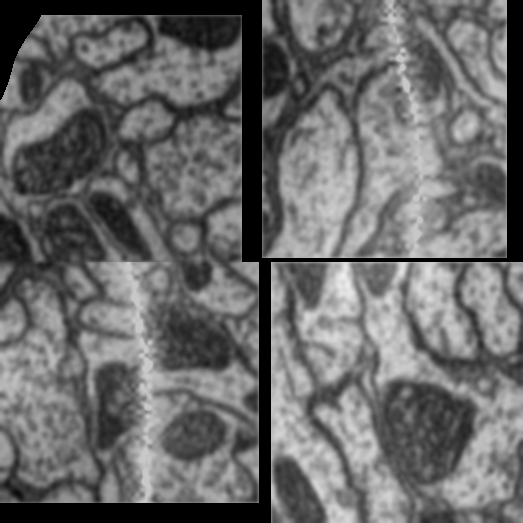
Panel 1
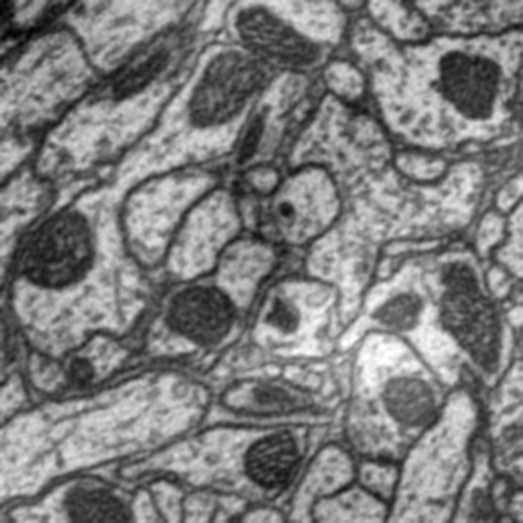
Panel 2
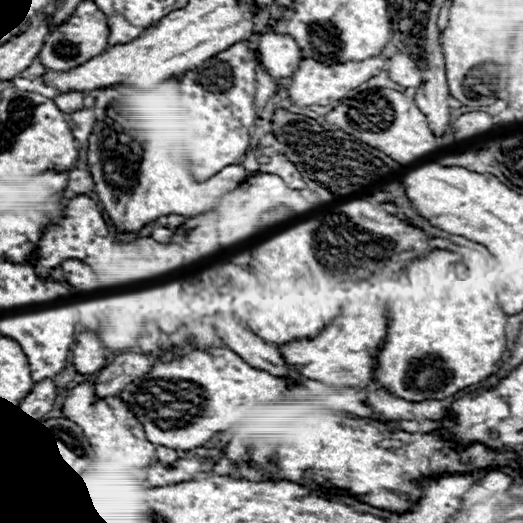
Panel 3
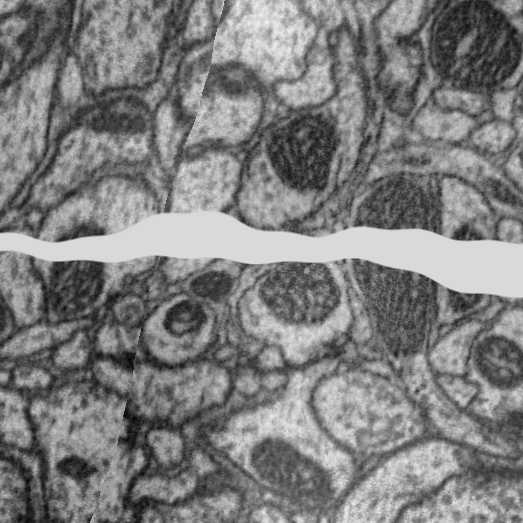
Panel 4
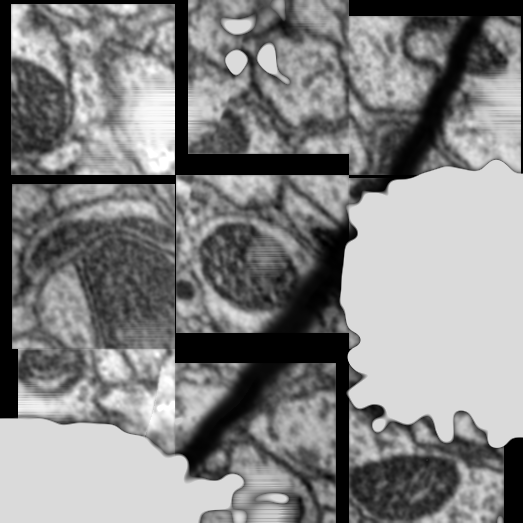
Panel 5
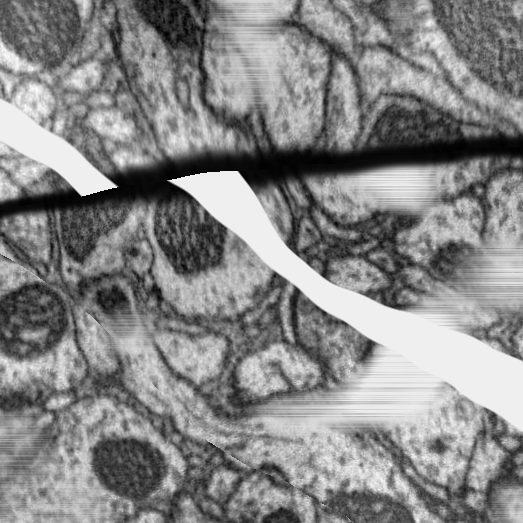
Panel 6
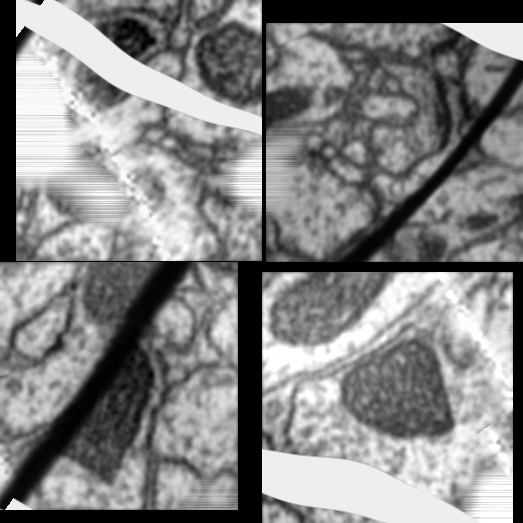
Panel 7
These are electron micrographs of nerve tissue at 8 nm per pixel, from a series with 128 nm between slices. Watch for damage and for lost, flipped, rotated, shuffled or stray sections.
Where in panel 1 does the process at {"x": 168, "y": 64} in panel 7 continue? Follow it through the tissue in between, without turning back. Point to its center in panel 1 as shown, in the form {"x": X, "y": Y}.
{"x": 471, "y": 40}

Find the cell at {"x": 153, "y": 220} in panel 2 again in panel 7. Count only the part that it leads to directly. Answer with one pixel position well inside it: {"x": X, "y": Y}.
{"x": 8, "y": 295}

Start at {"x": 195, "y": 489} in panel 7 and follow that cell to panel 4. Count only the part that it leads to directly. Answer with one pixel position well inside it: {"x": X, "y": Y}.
{"x": 461, "y": 212}

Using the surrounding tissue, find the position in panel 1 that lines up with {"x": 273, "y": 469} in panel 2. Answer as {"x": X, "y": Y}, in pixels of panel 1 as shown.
{"x": 427, "y": 80}

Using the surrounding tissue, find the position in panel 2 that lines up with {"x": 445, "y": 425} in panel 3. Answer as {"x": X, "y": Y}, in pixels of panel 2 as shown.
{"x": 10, "y": 224}

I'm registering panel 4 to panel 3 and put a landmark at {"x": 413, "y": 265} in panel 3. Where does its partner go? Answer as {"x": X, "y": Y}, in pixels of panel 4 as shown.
{"x": 318, "y": 108}

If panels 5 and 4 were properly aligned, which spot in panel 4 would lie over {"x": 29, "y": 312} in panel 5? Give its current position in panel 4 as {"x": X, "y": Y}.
{"x": 501, "y": 231}

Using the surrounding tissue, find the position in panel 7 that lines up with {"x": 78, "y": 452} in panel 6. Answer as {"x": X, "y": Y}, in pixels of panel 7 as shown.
{"x": 167, "y": 192}

